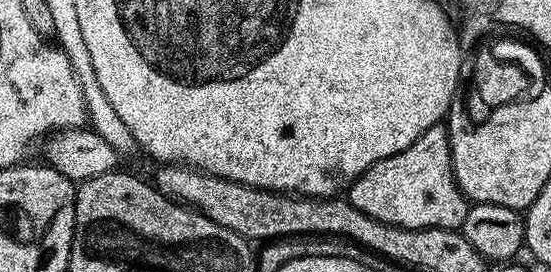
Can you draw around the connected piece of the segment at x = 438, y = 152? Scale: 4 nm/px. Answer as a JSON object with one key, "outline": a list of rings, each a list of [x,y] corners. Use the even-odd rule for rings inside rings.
{"outline":[[[439,122],[424,130],[412,146],[400,154],[376,162],[364,174],[360,174],[348,189],[348,199],[356,210],[368,214],[385,224],[395,224],[398,228],[453,228],[461,229],[468,201],[458,189],[454,177],[454,167],[450,161],[450,133],[445,123]]]}

